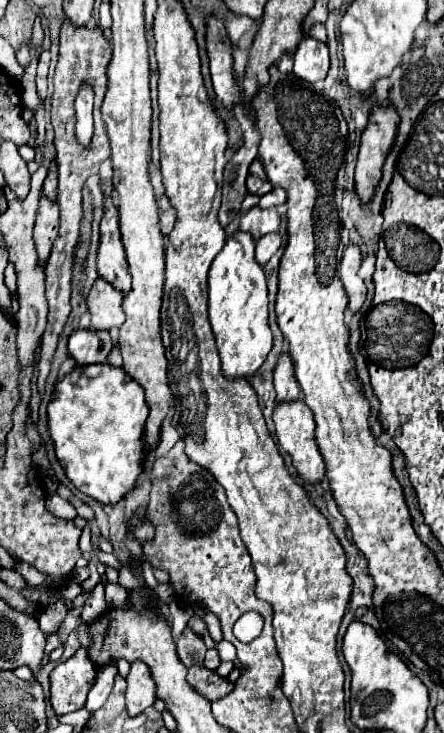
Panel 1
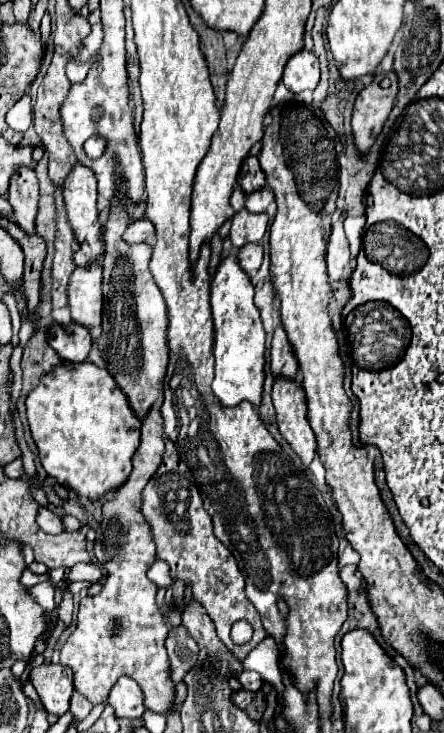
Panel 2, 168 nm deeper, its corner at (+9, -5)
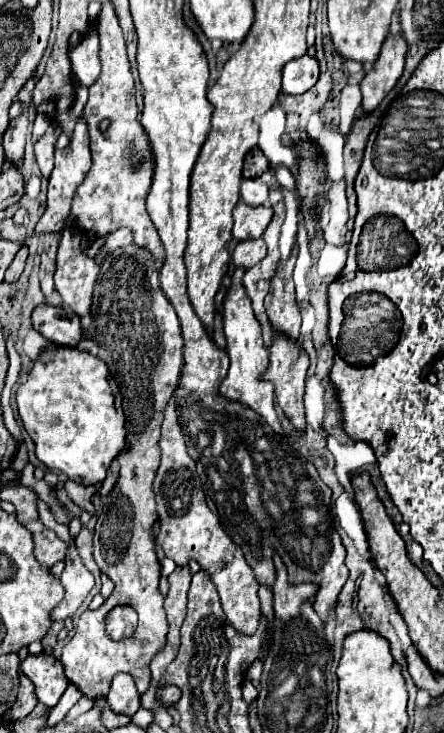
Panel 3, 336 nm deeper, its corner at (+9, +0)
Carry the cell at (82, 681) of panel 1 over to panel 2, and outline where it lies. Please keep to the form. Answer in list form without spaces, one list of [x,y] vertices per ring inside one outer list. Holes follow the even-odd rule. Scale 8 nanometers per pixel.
[[[42,664],[30,672],[30,680],[50,714],[62,716],[70,708],[70,696],[74,692],[70,668],[62,664]]]

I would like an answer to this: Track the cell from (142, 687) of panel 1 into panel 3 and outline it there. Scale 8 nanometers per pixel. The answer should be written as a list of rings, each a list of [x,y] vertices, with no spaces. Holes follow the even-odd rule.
[[[116,675],[106,695],[106,701],[114,713],[122,713],[132,717],[140,709],[140,693],[134,687],[134,679],[130,675]]]

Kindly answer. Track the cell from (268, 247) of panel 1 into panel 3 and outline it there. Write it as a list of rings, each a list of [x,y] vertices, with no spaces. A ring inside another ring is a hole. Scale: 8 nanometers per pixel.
[[[252,239],[252,241],[240,241],[236,243],[234,251],[232,251],[232,263],[236,267],[244,267],[250,269],[256,263],[260,263],[266,255],[266,243],[264,239]]]

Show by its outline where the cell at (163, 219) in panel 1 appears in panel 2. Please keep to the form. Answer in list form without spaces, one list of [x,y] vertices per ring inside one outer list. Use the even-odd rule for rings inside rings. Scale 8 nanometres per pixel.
[[[146,218],[136,220],[126,230],[126,242],[148,242],[154,238],[154,232],[156,232],[156,228],[152,226],[150,220],[146,220]]]

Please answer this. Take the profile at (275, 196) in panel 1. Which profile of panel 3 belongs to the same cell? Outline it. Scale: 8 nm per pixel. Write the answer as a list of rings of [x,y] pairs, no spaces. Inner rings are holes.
[[[244,179],[240,187],[240,197],[248,205],[262,205],[268,199],[268,185],[260,179]]]

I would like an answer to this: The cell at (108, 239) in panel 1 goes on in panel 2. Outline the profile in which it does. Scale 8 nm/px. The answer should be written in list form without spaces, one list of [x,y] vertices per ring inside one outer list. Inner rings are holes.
[[[76,164],[72,172],[68,174],[64,182],[64,200],[68,208],[68,218],[74,228],[76,240],[82,244],[84,254],[74,254],[74,262],[80,268],[88,268],[94,262],[100,262],[100,252],[104,252],[104,240],[102,240],[102,224],[100,224],[100,212],[96,206],[96,178],[94,172],[82,164]]]

